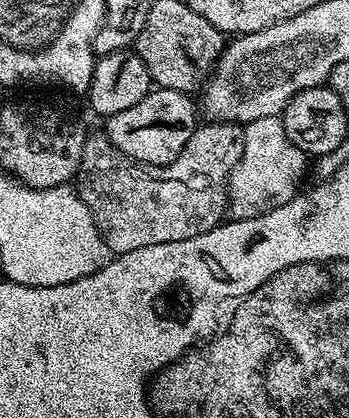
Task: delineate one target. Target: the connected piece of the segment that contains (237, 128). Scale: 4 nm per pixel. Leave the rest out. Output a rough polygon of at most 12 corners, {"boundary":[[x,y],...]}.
{"boundary":[[244,126],[165,166],[85,137],[74,189],[113,255],[225,221]]}

